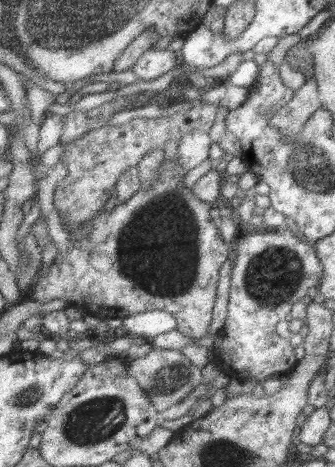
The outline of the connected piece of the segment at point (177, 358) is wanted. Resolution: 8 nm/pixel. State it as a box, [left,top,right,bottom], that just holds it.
[128,348,202,412]

